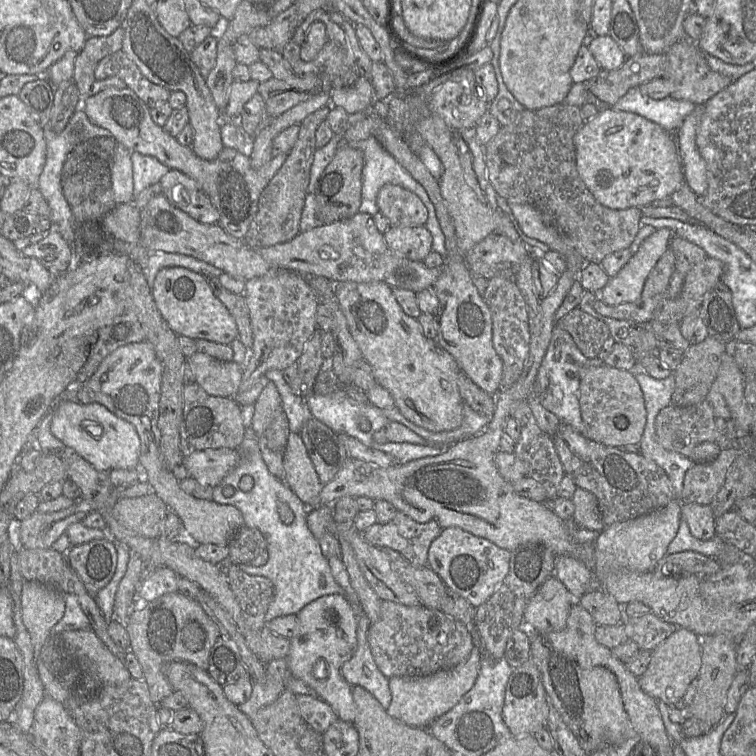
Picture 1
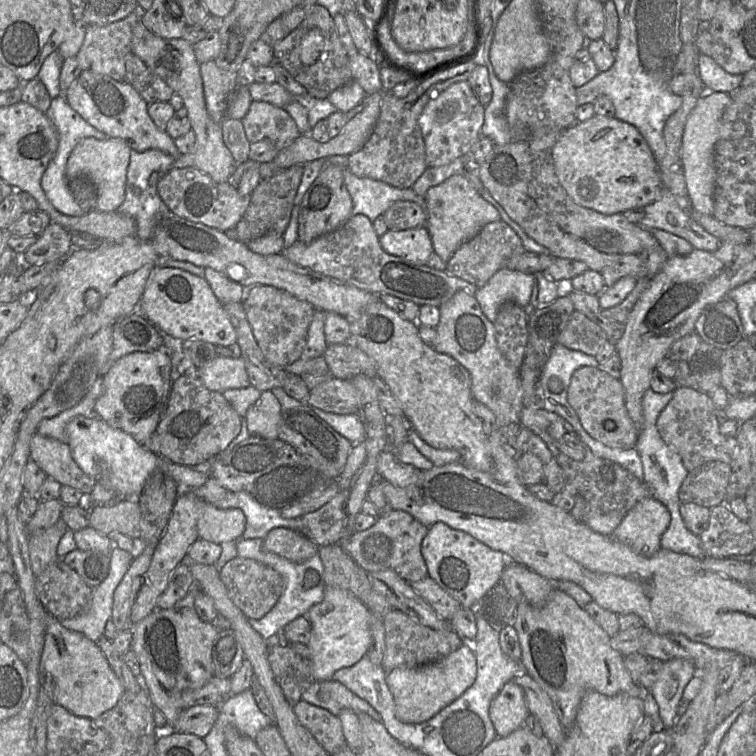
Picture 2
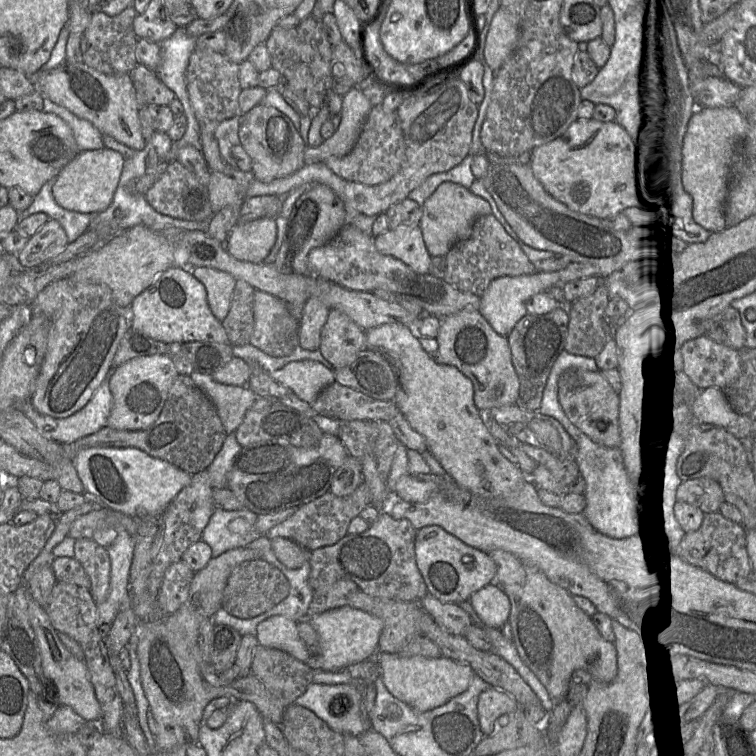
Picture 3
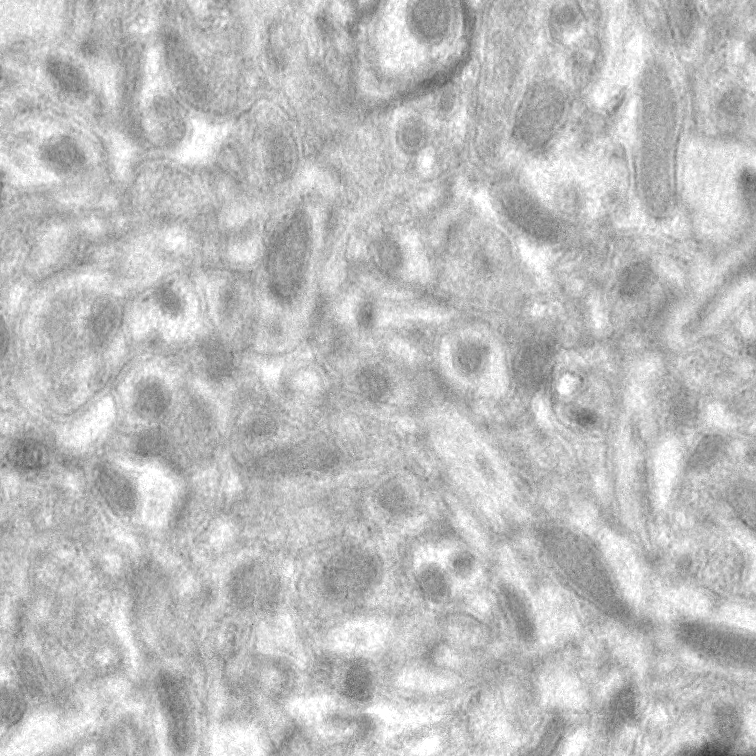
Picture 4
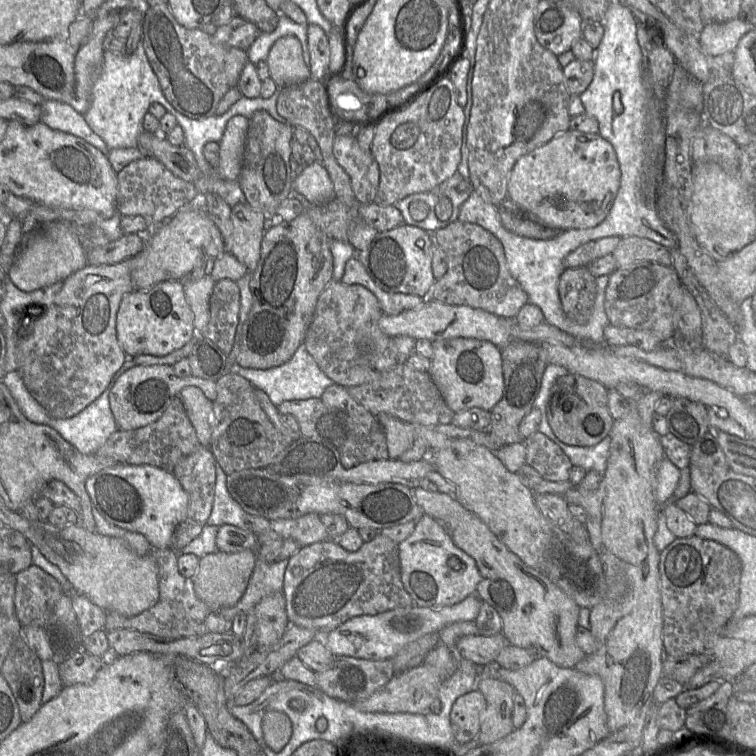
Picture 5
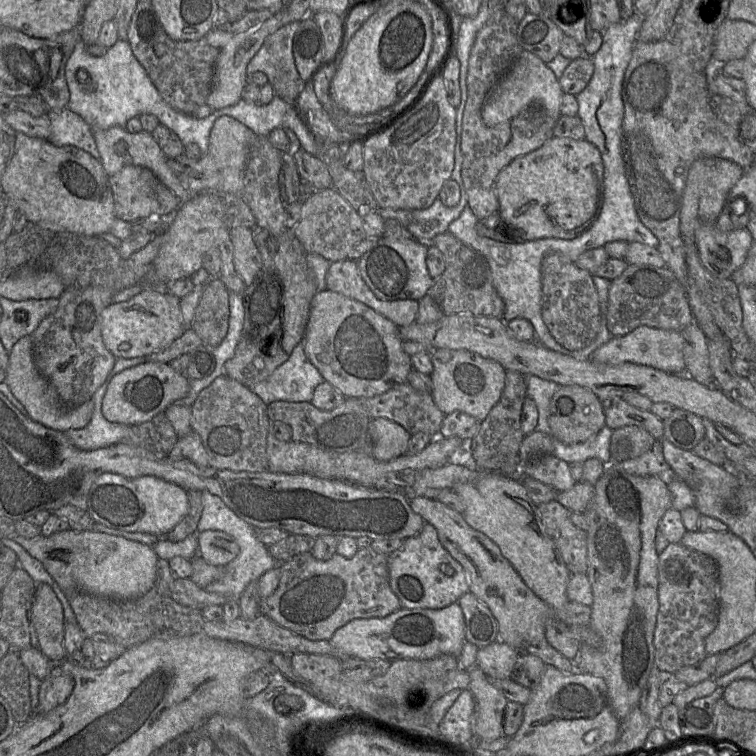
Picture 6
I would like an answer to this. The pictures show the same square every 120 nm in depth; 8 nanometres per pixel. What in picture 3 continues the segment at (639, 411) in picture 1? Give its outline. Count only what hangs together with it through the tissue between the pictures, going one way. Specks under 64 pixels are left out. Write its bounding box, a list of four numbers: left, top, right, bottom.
[558,369,621,447]

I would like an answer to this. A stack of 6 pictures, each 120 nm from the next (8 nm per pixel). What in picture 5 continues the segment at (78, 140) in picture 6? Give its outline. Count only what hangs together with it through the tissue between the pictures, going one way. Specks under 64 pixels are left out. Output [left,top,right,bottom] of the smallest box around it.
[40,99,109,154]

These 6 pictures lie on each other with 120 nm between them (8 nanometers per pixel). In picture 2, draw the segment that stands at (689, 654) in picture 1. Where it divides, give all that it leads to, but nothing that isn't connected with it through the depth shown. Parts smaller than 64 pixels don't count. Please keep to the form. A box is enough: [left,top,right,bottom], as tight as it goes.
[650,658,696,729]

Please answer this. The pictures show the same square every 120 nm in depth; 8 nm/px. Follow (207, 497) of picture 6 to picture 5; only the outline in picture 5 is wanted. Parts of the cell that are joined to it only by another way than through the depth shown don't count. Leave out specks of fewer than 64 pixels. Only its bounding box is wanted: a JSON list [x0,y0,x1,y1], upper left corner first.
[207,463,288,621]

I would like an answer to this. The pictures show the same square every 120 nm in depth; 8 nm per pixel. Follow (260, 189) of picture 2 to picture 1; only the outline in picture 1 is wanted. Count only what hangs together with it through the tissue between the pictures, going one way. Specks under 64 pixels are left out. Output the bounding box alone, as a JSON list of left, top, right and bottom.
[243,105,333,250]

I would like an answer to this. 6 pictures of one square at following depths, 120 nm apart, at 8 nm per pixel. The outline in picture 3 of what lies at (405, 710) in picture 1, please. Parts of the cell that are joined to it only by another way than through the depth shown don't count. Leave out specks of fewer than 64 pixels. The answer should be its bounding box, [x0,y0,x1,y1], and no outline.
[377,651,475,712]

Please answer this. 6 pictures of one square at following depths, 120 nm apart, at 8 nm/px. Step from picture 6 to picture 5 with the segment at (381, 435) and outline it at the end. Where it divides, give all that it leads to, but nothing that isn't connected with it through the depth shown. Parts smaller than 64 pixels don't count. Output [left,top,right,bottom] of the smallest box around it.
[376,413,415,459]

